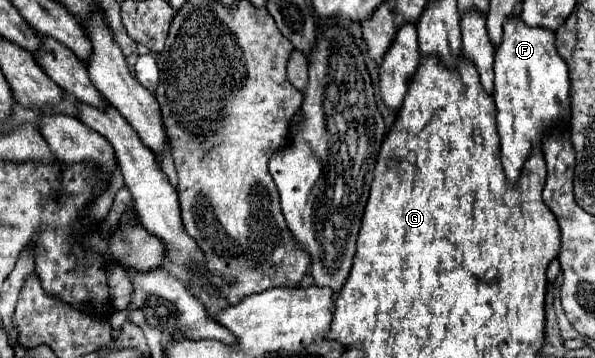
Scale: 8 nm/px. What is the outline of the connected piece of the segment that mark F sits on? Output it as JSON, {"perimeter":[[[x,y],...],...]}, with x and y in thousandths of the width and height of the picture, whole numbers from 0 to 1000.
{"perimeter":[[[852,50],[845,106],[832,151],[832,307],[835,369],[842,385],[842,447],[855,503],[869,503],[896,408],[909,402],[913,374],[936,341],[956,335],[956,207],[950,168],[936,151],[933,89],[886,73],[876,50]]]}

